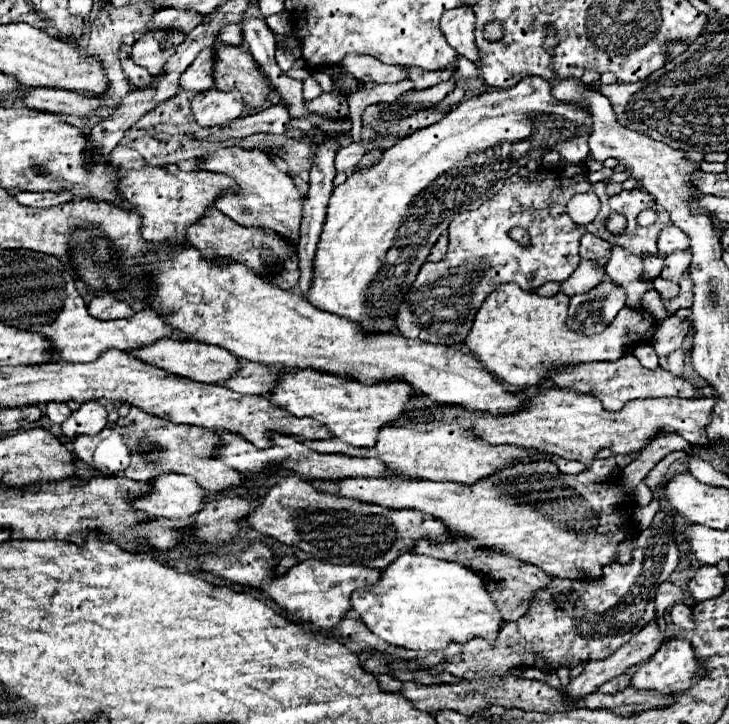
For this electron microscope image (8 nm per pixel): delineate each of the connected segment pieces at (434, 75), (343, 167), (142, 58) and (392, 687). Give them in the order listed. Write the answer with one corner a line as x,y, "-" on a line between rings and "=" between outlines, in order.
455,66
443,68
441,72
425,72
425,70
419,70
419,68
409,68
409,78
415,82
417,90
423,90
423,88
435,86
443,80
449,80
453,76
453,72
455,72
=
363,140
363,144
347,144
343,148
337,150
337,156
335,156
335,170
337,172
353,172
359,164
359,160
363,158
363,154
367,152
367,148
377,148
375,142
369,142
369,140
=
147,30
141,38
133,44
131,58
135,64
149,70
149,74
159,76
163,72
165,62
169,56
175,54
177,44
181,44
185,34
181,32
167,32
167,30
=
379,674
376,676
376,679
381,686
381,689
385,692
395,692
398,693
403,685
403,682
393,678
391,674

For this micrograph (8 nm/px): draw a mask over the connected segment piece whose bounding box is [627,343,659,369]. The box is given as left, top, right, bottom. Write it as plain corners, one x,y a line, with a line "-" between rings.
648,343
630,347
627,352
633,353
633,355
637,357
641,364
647,369
656,369
659,365
659,358
655,354
652,346

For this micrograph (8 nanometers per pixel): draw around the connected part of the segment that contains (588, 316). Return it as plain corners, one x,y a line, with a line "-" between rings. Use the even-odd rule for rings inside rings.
601,282
587,294
573,296
569,300
567,326
573,332
597,334
607,328
617,312
625,306
625,290
615,282

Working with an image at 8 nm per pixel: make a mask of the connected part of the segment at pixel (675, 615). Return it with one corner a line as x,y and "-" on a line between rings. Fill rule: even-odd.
673,604
673,608
669,610
669,616
671,616
671,622
677,624
679,628
687,628
691,630
693,628
693,618
691,618
691,608
687,604

